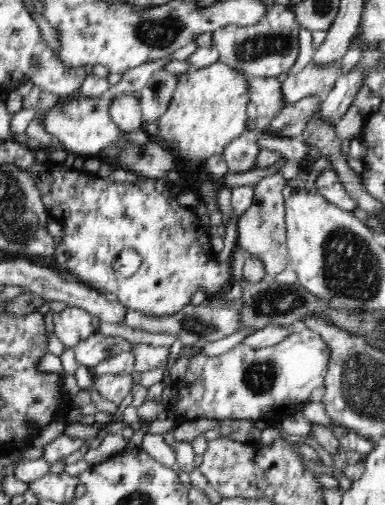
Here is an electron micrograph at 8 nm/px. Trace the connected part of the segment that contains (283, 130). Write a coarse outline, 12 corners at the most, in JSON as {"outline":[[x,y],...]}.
{"outline":[[317,93],[286,104],[265,128],[298,137],[319,111]]}

